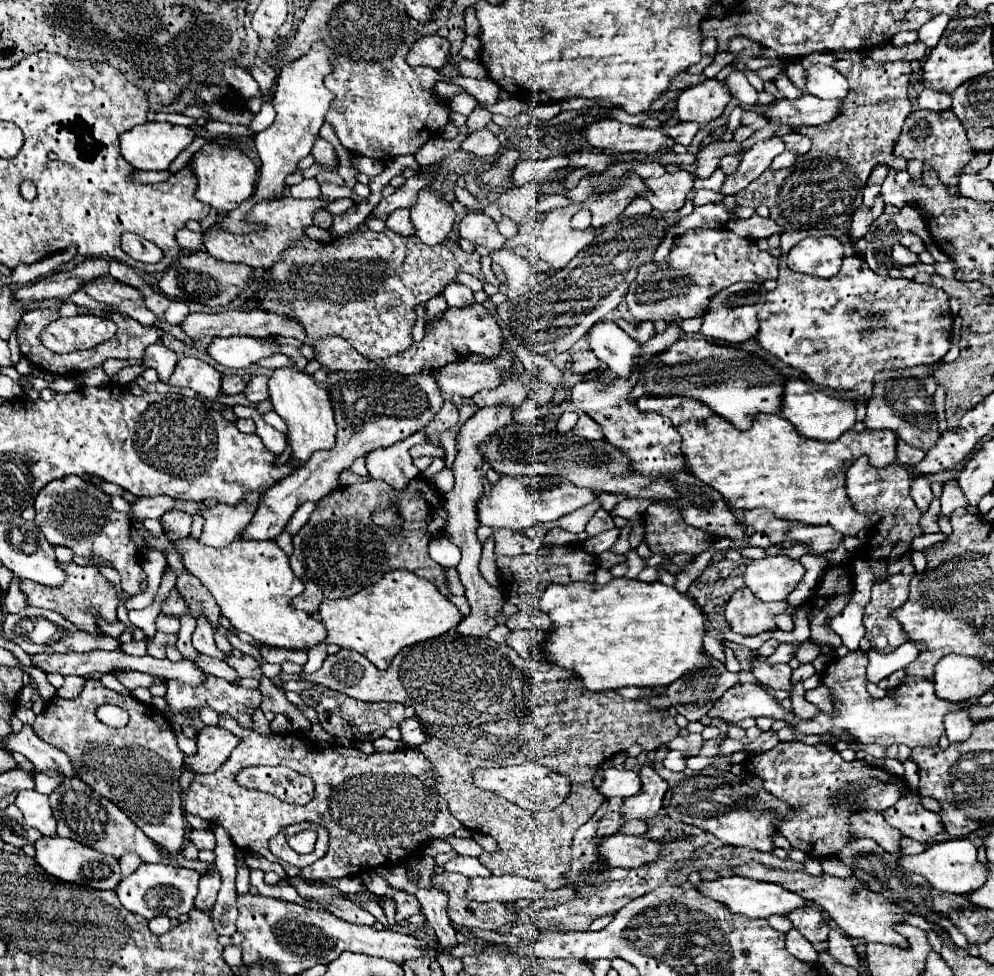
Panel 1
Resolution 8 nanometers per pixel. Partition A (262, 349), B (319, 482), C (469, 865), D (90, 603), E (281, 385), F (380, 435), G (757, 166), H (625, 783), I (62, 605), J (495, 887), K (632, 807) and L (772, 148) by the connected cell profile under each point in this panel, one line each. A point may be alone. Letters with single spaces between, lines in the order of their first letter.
A
B F
C
D I
E
G L
H
J
K

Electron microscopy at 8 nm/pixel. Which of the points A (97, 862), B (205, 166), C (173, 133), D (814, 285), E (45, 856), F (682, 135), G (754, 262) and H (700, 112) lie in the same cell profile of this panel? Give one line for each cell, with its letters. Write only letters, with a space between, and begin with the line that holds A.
A E
B
C
D
F
G
H

